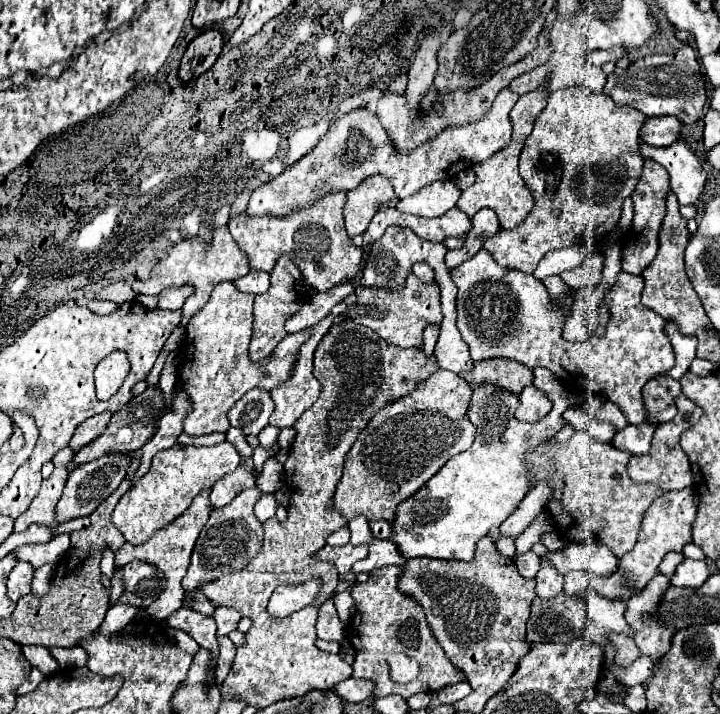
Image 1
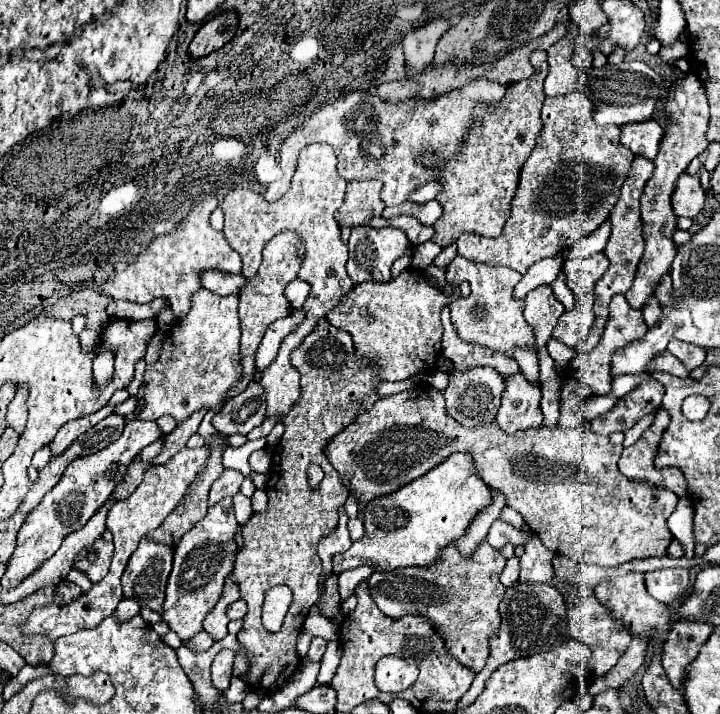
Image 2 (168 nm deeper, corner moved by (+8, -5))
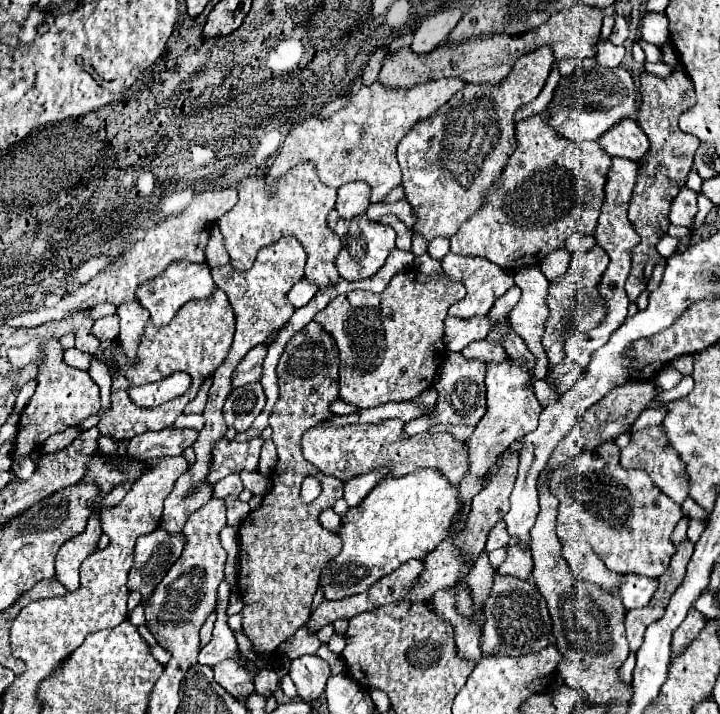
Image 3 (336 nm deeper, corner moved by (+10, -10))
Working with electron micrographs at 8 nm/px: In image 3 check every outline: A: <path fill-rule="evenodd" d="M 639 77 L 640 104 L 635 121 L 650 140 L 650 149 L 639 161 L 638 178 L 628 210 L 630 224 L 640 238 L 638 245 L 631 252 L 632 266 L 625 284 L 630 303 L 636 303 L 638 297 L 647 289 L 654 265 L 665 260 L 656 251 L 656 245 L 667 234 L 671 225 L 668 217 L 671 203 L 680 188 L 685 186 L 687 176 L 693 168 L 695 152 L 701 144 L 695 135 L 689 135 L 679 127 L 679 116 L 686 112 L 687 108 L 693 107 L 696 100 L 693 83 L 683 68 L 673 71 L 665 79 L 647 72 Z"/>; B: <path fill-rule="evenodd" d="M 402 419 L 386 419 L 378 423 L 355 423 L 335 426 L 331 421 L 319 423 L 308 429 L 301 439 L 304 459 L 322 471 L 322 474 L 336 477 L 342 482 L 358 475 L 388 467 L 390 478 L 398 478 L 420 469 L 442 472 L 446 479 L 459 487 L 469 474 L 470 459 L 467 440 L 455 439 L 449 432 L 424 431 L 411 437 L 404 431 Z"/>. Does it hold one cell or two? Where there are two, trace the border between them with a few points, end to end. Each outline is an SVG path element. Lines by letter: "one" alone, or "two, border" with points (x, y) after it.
A: one
B: one

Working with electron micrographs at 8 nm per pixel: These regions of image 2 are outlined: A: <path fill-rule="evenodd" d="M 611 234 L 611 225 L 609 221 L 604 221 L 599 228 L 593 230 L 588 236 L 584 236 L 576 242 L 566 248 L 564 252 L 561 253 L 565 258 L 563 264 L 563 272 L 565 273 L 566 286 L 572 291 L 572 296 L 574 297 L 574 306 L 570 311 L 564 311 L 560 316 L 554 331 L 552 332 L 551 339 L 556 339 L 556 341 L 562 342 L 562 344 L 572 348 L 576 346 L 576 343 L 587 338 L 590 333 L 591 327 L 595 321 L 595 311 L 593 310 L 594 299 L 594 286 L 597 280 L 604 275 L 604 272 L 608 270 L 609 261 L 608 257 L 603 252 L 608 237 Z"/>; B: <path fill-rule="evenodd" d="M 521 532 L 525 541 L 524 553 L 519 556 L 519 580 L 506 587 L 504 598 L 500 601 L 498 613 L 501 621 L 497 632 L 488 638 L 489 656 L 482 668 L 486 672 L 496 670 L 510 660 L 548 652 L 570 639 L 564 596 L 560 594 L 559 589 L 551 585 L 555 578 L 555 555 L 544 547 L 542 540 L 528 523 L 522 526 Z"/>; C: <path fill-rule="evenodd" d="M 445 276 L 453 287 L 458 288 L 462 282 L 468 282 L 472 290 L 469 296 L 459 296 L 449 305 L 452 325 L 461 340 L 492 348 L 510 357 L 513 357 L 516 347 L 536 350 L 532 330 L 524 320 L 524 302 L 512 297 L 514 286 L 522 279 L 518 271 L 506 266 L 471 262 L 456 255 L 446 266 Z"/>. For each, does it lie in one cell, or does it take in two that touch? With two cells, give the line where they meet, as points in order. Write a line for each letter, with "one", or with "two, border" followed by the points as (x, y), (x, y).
A: two, border (602, 251), (600, 250), (587, 258), (565, 259)
B: two, border (519, 579), (522, 581), (550, 583)
C: one

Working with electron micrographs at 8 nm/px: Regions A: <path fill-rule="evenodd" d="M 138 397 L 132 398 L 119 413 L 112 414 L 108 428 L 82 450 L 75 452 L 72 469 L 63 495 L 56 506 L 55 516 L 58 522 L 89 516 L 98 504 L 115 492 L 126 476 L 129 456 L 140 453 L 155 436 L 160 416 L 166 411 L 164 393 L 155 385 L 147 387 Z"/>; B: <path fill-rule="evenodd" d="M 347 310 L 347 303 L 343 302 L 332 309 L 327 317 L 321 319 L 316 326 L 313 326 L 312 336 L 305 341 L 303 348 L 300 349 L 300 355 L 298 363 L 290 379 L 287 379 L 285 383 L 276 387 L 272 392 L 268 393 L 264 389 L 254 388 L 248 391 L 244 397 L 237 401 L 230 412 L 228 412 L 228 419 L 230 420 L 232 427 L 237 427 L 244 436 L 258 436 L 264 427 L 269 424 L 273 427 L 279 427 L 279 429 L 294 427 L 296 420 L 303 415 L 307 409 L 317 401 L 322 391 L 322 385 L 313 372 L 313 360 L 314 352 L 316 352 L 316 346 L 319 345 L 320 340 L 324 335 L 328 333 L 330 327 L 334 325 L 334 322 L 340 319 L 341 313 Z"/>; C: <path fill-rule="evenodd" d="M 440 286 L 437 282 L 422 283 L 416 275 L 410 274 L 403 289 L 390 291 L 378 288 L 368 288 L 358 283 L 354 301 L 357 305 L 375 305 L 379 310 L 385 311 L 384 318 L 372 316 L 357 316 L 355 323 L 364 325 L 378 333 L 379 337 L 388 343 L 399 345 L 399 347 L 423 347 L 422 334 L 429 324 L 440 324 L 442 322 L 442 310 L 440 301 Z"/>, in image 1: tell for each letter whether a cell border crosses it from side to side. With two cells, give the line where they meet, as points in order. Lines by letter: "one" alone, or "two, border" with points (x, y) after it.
A: two, border (129, 455), (122, 452), (107, 453), (72, 467)
B: two, border (270, 393), (269, 395), (274, 407), (268, 418), (269, 423)
C: one

